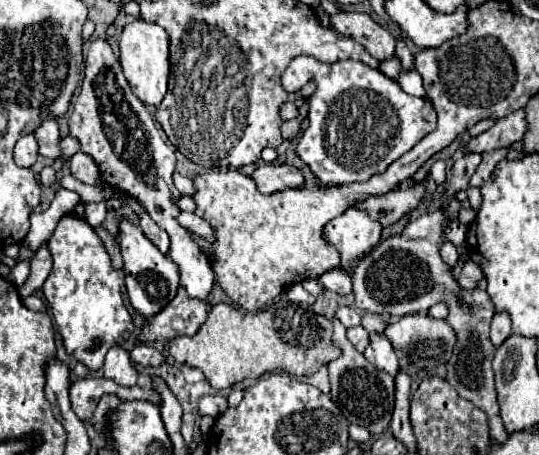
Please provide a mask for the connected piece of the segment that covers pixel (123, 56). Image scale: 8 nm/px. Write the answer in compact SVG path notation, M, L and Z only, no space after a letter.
M134 20L124 26L120 36L120 62L124 76L132 88L132 92L148 106L158 106L168 90L168 76L170 76L170 36L162 26L146 22L146 20Z

